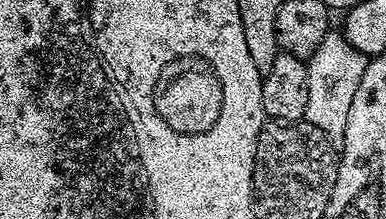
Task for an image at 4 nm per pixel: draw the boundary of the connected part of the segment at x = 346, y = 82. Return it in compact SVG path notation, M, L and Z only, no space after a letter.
M331 32L315 48L312 58L308 59L309 87L307 88L307 108L304 121L315 124L322 130L335 146L340 145L347 128L347 111L351 108L351 100L359 89L359 80L363 80L363 72L370 59L349 43L344 33Z

